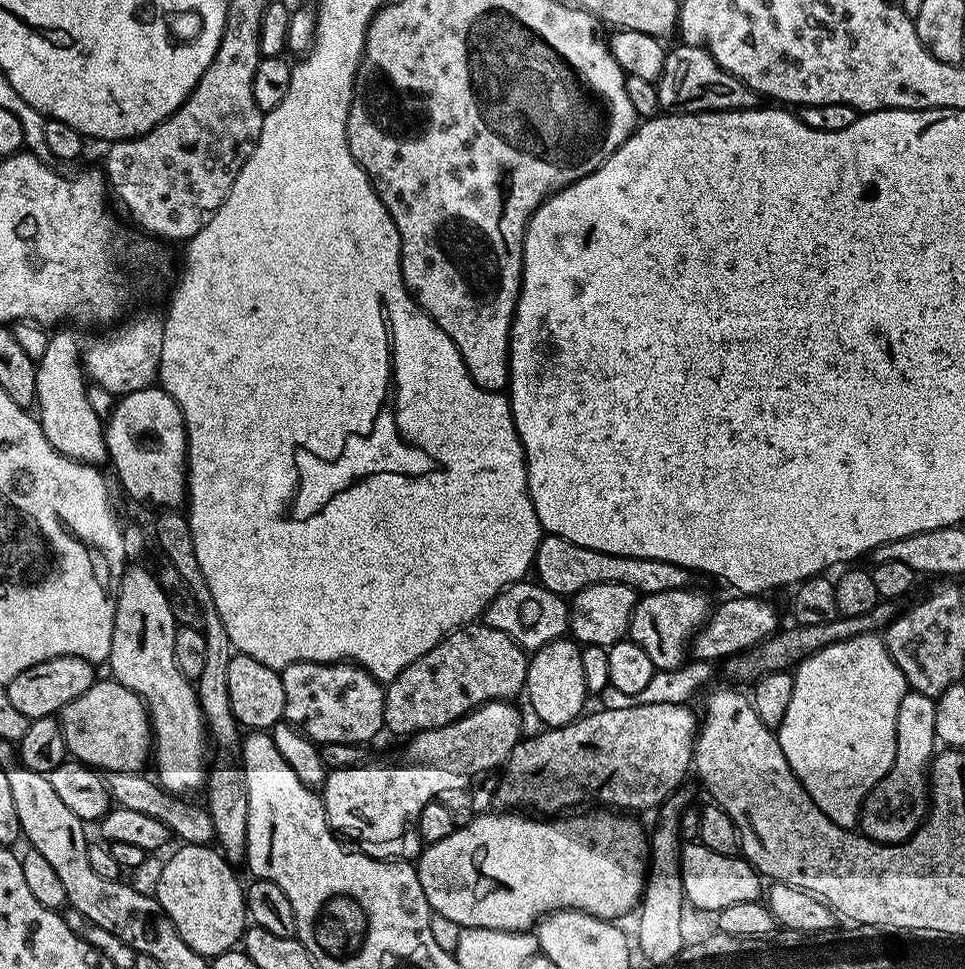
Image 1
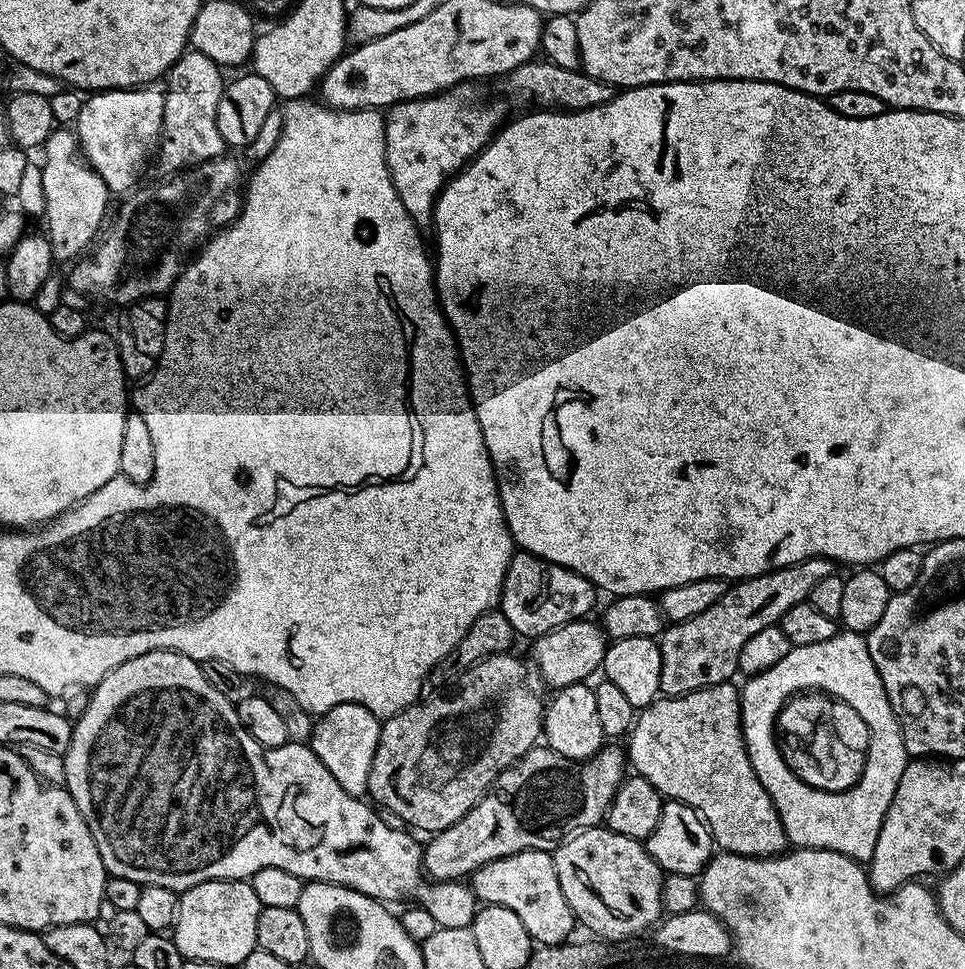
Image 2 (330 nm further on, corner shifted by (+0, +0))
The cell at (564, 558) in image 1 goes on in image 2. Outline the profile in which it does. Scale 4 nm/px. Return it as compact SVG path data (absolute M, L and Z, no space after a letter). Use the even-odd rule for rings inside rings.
M520 550L513 555L506 570L498 610L506 622L510 622L517 637L535 638L550 630L558 630L558 626L585 619L596 604L596 596L598 590L589 580L582 578L582 574Z

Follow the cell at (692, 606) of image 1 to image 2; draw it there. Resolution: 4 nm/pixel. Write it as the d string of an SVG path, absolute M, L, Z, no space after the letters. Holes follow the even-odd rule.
M815 556L803 560L789 568L775 568L761 576L751 576L749 580L733 583L728 593L710 610L702 610L702 614L694 614L694 618L683 620L681 624L672 624L665 627L659 637L660 653L662 654L662 674L660 675L660 690L665 697L682 696L686 692L693 692L699 688L708 688L711 684L723 684L733 679L738 672L738 654L742 654L742 646L746 646L749 638L754 638L758 630L779 625L780 620L790 610L790 606L805 603L814 590L814 585L822 582L822 578L833 575L834 564L831 560L824 560Z

